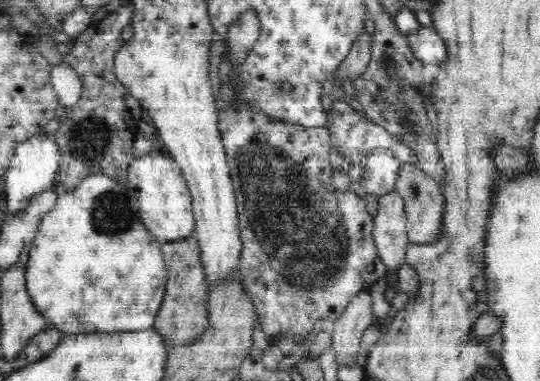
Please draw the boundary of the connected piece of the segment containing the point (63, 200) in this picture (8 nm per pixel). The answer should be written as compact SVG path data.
M89 174L83 178L72 191L58 196L55 206L43 216L36 231L35 238L30 245L30 253L26 267L26 289L29 291L34 306L48 320L51 327L57 327L63 334L83 334L91 331L138 331L153 329L155 316L163 305L164 290L168 280L167 267L161 252L161 243L151 234L140 218L137 196L128 190L125 184L117 182L109 175Z

